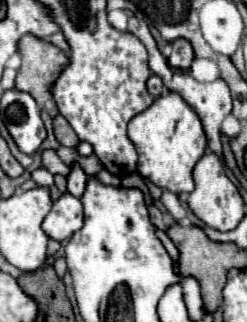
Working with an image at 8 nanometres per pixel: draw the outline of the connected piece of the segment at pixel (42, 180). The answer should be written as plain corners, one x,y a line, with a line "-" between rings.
45,168
35,170
35,172
31,174
31,178
33,178
39,186
45,186
45,188
49,188
49,186
53,184
53,174
51,174
51,172
47,172

